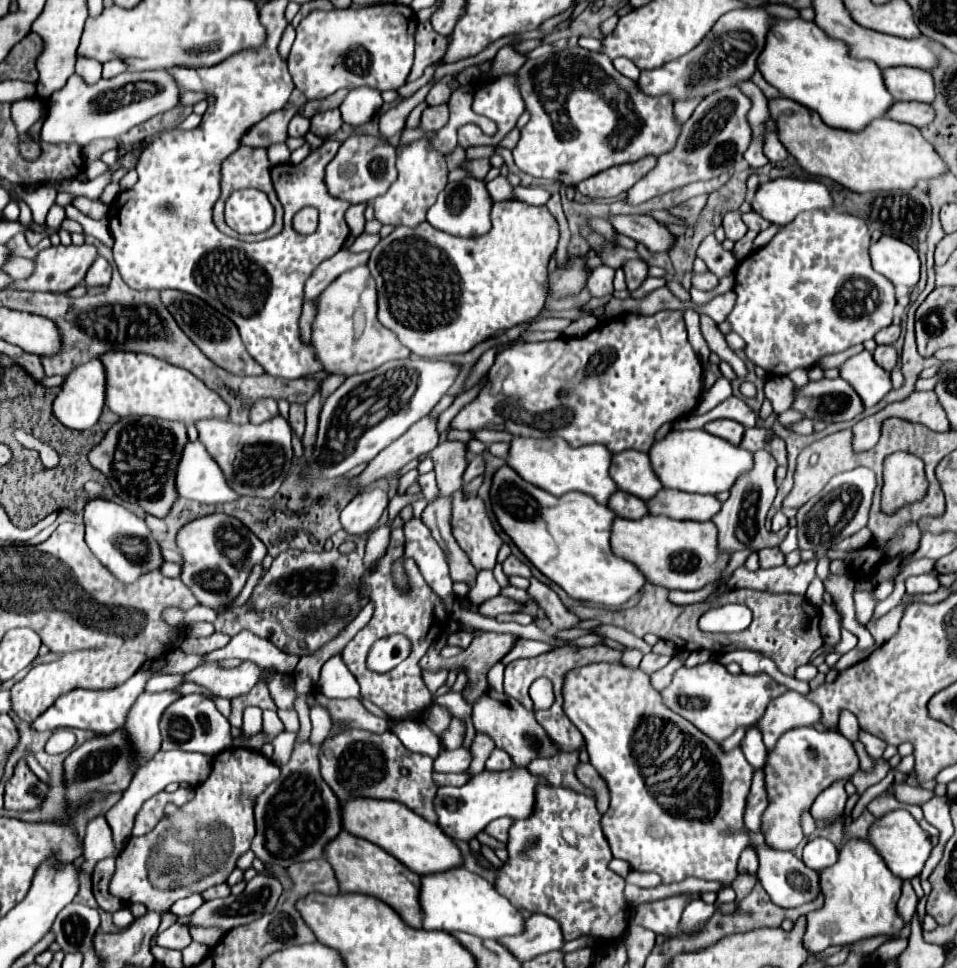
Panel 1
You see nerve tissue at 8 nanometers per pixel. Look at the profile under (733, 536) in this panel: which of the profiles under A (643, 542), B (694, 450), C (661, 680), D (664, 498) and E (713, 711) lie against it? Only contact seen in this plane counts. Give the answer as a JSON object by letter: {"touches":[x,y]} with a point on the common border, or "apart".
{"A":{"touches":[718,540]},"B":{"touches":[744,473]},"C":"apart","D":{"touches":[717,512]},"E":"apart"}

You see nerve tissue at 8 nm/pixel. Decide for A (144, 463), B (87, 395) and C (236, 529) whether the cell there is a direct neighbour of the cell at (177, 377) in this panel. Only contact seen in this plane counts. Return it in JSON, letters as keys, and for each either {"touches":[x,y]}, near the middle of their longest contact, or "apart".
{"A":{"touches":[155,417]},"B":{"touches":[106,380]},"C":"apart"}

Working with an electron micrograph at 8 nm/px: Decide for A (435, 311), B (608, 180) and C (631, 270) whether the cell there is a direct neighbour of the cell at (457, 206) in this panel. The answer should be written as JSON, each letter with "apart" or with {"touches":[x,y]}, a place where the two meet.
{"A":{"touches":[464,236]},"B":"apart","C":"apart"}

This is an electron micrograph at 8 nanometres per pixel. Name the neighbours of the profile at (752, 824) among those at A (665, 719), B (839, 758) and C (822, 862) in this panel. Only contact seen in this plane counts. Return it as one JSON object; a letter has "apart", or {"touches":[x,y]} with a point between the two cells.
{"A":{"touches":[747,801]},"B":{"touches":[768,799]},"C":"apart"}

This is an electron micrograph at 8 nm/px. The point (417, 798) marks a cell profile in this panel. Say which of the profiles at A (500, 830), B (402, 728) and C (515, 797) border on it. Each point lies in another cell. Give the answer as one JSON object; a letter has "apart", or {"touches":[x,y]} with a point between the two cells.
{"A":"apart","B":{"touches":[407,747]},"C":{"touches":[432,804]}}

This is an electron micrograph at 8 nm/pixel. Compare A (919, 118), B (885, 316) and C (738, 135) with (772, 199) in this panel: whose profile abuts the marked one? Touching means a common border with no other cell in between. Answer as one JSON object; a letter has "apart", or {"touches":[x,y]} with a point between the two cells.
{"A":"apart","B":{"touches":[805,211]},"C":"apart"}

